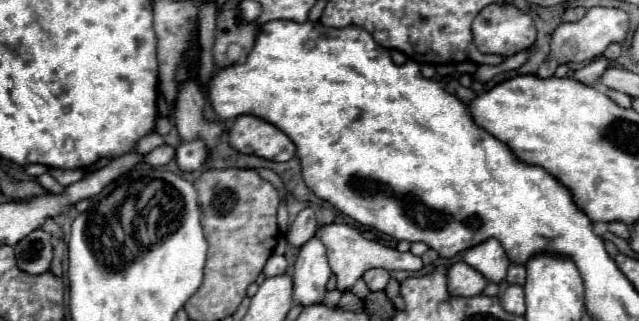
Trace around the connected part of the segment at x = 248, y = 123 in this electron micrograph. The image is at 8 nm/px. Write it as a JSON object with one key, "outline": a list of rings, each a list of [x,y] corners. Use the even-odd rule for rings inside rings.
{"outline":[[[239,116],[229,128],[229,144],[243,152],[273,162],[287,162],[295,156],[295,144],[275,126],[257,116]]]}

